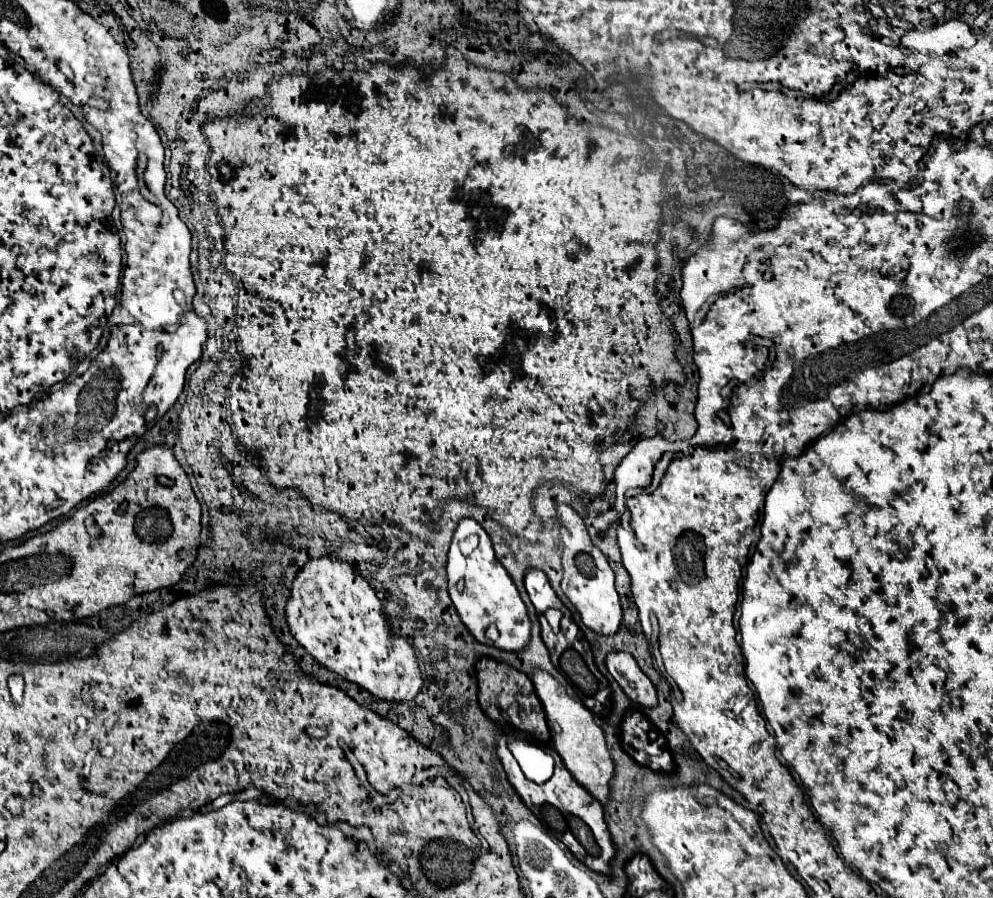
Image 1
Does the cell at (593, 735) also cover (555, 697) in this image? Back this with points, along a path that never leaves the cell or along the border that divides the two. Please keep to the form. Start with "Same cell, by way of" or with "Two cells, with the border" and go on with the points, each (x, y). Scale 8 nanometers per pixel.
Same cell, by way of (574, 718)

